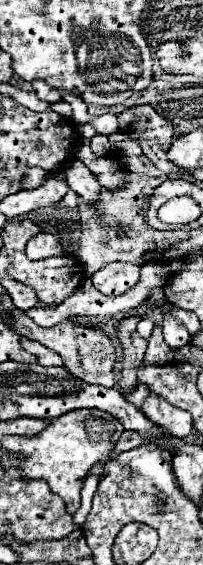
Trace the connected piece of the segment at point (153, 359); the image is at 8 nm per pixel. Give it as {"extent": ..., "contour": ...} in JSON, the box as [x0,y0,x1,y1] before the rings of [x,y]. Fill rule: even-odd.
{"extent":[145,324,173,364],"contour":[[[155,324],[155,330],[149,338],[149,348],[145,352],[145,362],[149,362],[149,364],[169,364],[169,362],[173,362],[173,350],[163,340],[161,324]]]}

